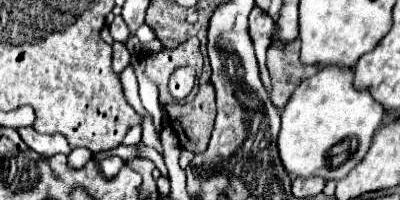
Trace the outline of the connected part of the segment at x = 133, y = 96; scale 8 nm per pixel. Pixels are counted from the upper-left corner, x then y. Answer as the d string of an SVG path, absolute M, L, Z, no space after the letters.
M128 65L124 71L122 71L122 85L124 85L124 95L128 97L128 103L134 105L134 109L144 115L144 107L140 103L140 97L138 97L138 81L136 81L136 73L134 73L134 67Z

